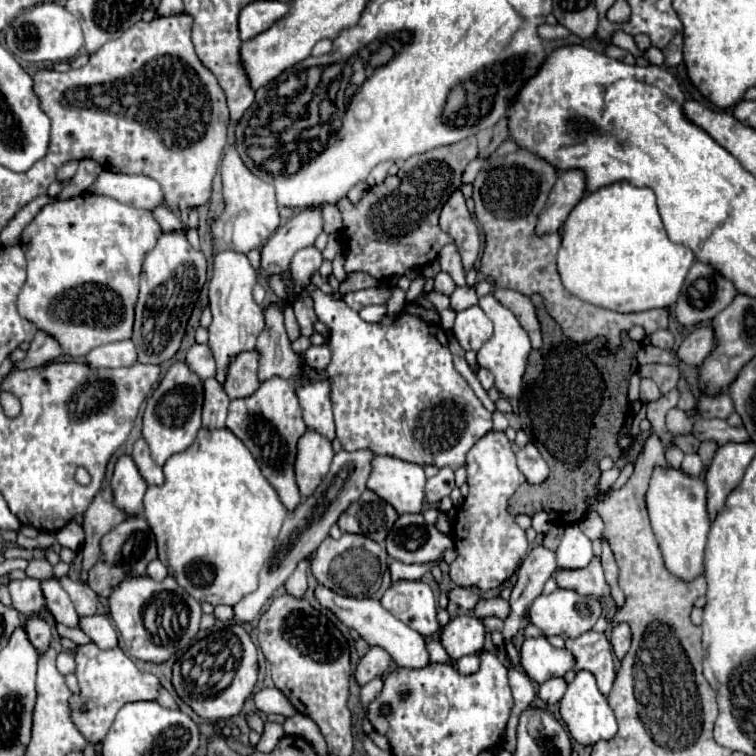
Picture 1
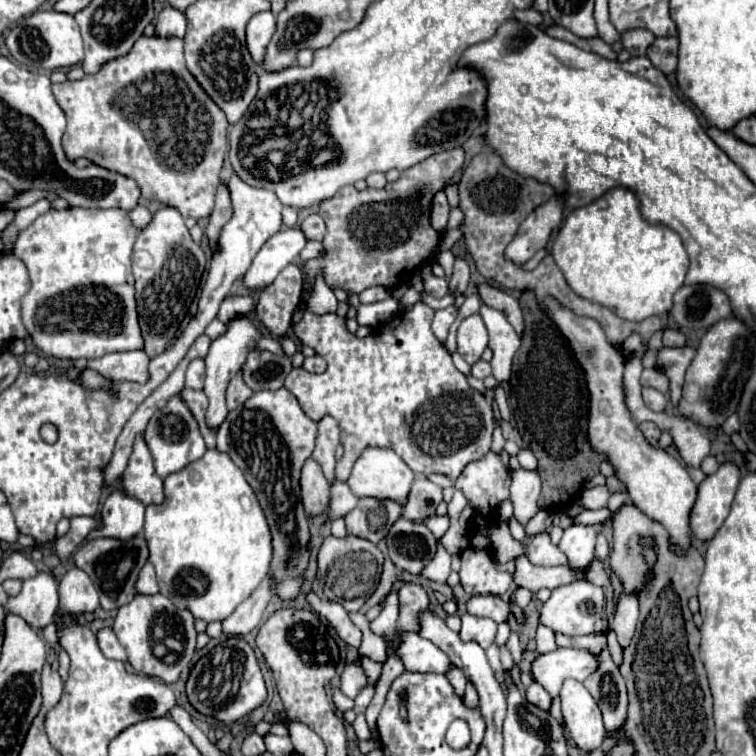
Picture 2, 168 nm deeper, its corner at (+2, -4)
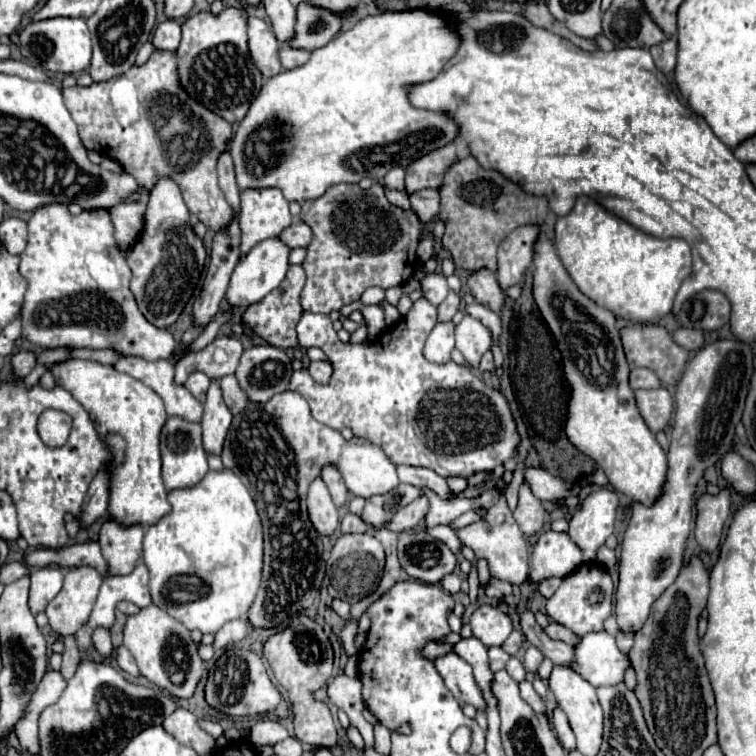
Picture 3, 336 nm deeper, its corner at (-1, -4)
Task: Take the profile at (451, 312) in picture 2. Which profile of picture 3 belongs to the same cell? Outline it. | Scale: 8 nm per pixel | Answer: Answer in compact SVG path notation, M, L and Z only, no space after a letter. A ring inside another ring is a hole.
M438 323L432 333L426 339L426 347L424 347L424 357L430 363L448 363L450 361L450 353L454 349L454 323Z

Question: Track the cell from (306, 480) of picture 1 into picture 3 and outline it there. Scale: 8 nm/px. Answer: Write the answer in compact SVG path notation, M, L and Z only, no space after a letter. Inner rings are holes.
M320 477L314 479L308 489L308 515L314 529L322 537L332 535L340 525L340 513L332 503L332 497Z

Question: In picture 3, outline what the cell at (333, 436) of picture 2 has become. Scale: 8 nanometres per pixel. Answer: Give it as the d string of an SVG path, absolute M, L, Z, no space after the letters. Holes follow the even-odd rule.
M326 467L326 469L322 471L322 479L324 479L324 483L326 483L326 487L328 487L330 495L332 495L334 505L336 505L338 509L342 509L344 503L346 503L346 497L348 497L348 489L346 489L346 485L344 485L344 481L342 481L342 475L340 475L336 469Z

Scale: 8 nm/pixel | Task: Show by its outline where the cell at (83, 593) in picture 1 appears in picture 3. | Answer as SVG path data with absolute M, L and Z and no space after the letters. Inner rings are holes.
M96 629L94 631L94 647L100 653L100 657L104 657L104 659L114 655L114 645L112 645L110 633L106 629Z

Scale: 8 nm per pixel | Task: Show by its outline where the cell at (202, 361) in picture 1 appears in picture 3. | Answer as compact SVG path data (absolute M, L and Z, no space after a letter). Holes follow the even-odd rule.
M196 371L196 373L192 373L192 375L186 379L184 387L186 387L198 401L204 401L204 399L206 399L206 389L210 387L210 379L208 379L204 373Z

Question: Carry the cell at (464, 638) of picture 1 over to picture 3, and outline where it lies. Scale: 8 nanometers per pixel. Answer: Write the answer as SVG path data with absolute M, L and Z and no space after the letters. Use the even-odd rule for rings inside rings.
M480 605L470 619L470 627L474 637L480 639L486 647L502 645L514 631L512 617L498 605Z

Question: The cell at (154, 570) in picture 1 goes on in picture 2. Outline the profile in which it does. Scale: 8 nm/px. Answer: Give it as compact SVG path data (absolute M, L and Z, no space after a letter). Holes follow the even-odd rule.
M147 563L141 573L139 573L139 579L137 579L137 591L143 593L143 595L153 595L159 591L159 583L157 583L157 577L155 577L155 569L151 563Z

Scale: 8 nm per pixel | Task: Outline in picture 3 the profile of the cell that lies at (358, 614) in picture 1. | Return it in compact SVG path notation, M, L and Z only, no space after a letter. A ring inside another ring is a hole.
M448 653L434 661L438 673L442 675L446 687L452 691L452 695L460 703L474 705L478 711L486 709L486 701L482 697L482 691L478 689L478 683L474 681L472 667L460 659L456 653Z

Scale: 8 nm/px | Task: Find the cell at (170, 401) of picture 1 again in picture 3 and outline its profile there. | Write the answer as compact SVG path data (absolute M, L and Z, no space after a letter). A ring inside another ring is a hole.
M168 417L160 441L162 441L162 479L166 489L174 491L174 489L188 489L198 485L198 481L202 481L202 477L208 473L208 461L202 449L200 425L184 421L180 417Z

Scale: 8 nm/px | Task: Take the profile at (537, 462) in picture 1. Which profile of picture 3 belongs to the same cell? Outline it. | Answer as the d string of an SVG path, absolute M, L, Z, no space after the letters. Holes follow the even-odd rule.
M526 483L520 485L518 507L514 509L514 519L524 535L536 535L544 525L544 507L542 501L534 497Z

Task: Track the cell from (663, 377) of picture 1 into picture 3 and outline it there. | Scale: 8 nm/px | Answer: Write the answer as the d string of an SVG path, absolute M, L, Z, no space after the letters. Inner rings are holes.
M632 369L630 371L630 387L632 389L656 389L662 383L650 369Z

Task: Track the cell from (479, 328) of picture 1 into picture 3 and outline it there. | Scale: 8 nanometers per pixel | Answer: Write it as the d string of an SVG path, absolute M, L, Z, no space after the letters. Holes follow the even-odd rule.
M464 315L464 319L456 325L456 347L462 351L466 363L476 369L490 345L490 331L478 319Z

